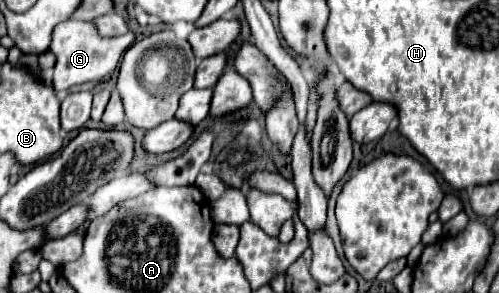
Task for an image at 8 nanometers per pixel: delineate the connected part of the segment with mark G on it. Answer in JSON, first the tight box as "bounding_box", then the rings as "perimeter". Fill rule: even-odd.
{"bounding_box":[49,19,136,93],"perimeter":[[[69,19],[67,23],[59,23],[53,31],[53,41],[49,47],[49,51],[55,53],[55,57],[57,57],[55,75],[53,75],[53,89],[57,93],[63,93],[73,85],[99,81],[101,77],[105,77],[109,71],[113,71],[117,67],[121,55],[127,51],[127,47],[132,45],[135,39],[136,36],[131,31],[121,37],[101,37],[95,31],[93,21]]]}

